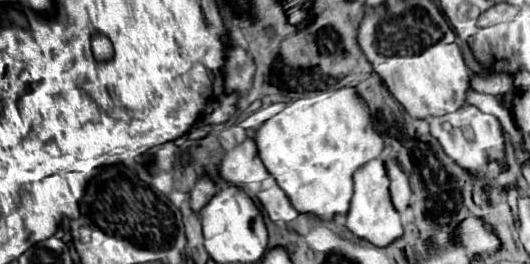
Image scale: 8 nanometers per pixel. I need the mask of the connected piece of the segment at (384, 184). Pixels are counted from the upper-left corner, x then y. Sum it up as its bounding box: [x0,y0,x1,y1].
[347,160,403,248]

